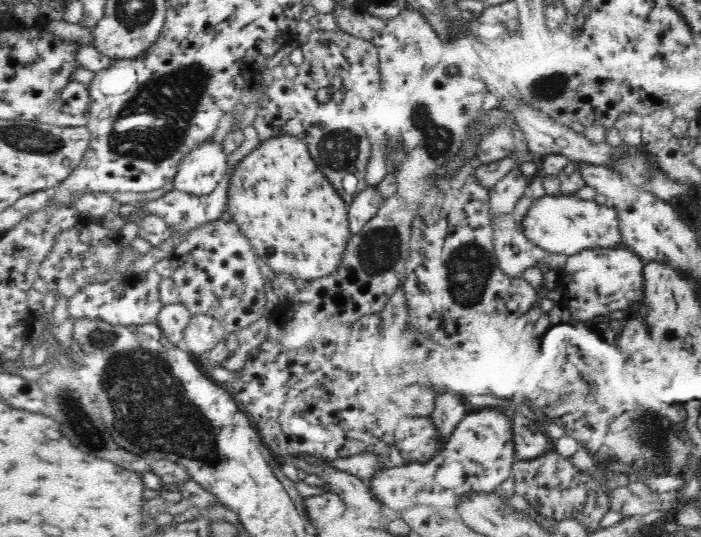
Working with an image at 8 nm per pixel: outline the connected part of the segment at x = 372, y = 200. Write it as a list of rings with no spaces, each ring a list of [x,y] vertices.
[[[366,187],[348,202],[348,221],[351,234],[358,234],[378,212],[388,187]]]

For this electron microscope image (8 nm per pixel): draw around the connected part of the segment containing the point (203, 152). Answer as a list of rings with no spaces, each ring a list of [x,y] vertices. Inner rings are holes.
[[[217,141],[200,144],[182,158],[178,172],[176,172],[176,176],[173,176],[169,187],[188,194],[192,193],[197,196],[205,196],[207,199],[218,200],[229,176],[226,174],[226,166],[228,166],[226,154]]]

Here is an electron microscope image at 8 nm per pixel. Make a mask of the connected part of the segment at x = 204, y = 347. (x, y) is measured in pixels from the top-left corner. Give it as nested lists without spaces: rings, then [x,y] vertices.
[[[191,314],[184,328],[183,345],[196,357],[214,348],[226,336],[223,324],[207,314]]]

